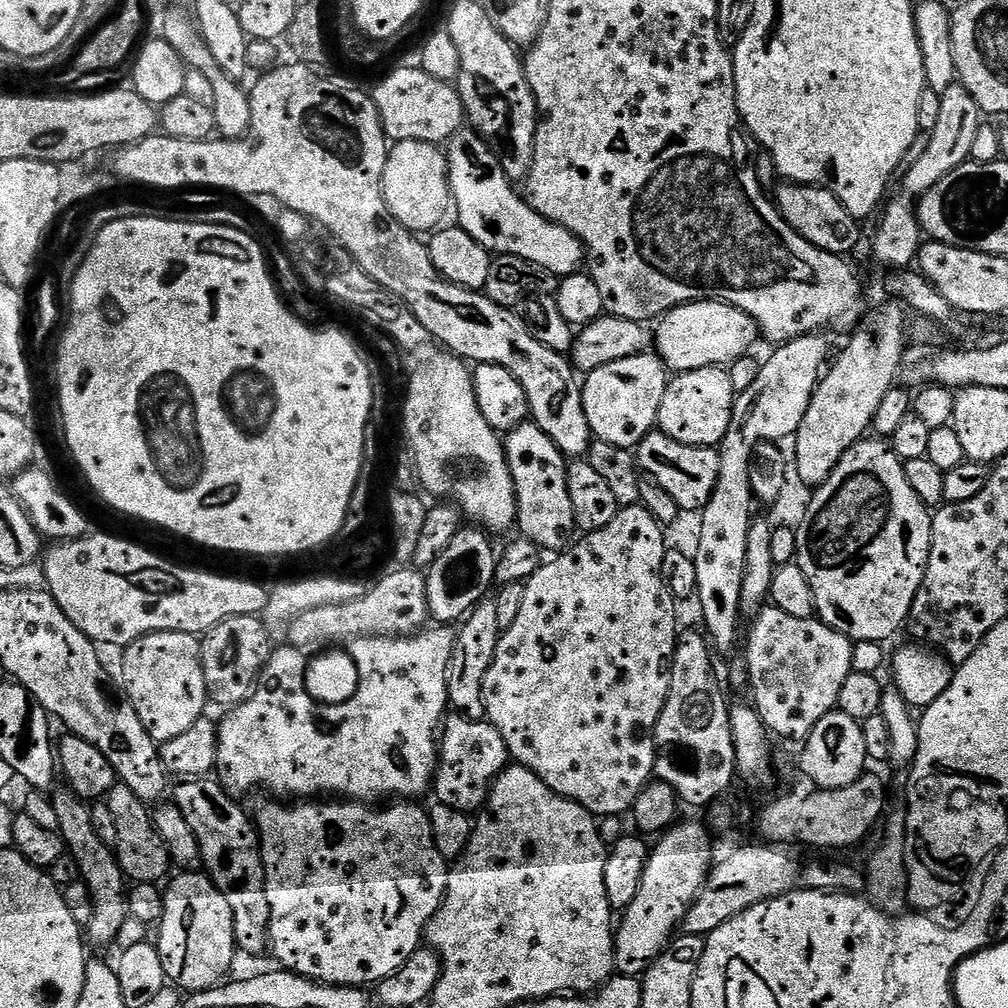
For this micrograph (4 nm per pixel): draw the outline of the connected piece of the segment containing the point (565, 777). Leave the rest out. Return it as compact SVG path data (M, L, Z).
M643 506L621 507L619 514L610 522L610 526L602 526L602 530L594 530L581 535L576 545L565 547L552 561L550 559L540 565L537 572L523 581L522 607L518 619L509 628L503 629L498 642L498 650L494 654L494 662L486 674L484 683L484 710L488 723L493 724L502 734L508 747L508 755L521 768L528 768L550 790L559 796L578 802L585 810L597 818L603 816L620 816L631 809L638 794L653 779L656 771L656 723L666 706L670 694L670 678L672 677L672 659L676 653L678 627L676 628L677 601L670 594L666 582L662 578L662 558L666 551L664 544L665 529Z

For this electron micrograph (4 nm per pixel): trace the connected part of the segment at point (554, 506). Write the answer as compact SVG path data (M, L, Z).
M531 422L522 423L507 433L504 453L516 487L516 524L522 536L532 540L541 550L563 549L569 543L568 535L577 531L568 489L569 461L546 433Z

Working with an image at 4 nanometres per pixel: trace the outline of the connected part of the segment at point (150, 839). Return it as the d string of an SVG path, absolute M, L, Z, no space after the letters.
M117 782L112 791L108 793L106 803L97 803L92 808L92 821L96 824L98 834L104 839L105 844L115 845L115 840L120 836L120 844L124 847L124 853L119 853L118 863L131 879L133 876L133 881L156 882L159 876L167 870L168 864L170 865L170 856L157 835L150 819L149 809L144 808L147 807L137 798L134 790Z

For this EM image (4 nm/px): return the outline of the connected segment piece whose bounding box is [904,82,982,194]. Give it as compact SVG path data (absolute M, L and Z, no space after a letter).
M955 82L945 93L940 94L942 106L938 113L938 126L927 133L924 149L920 157L907 165L908 173L904 176L904 184L915 194L923 194L931 190L943 176L950 174L958 165L965 163L970 157L970 146L978 135L978 126L982 122L982 113L978 102L970 98L970 90L966 90Z

